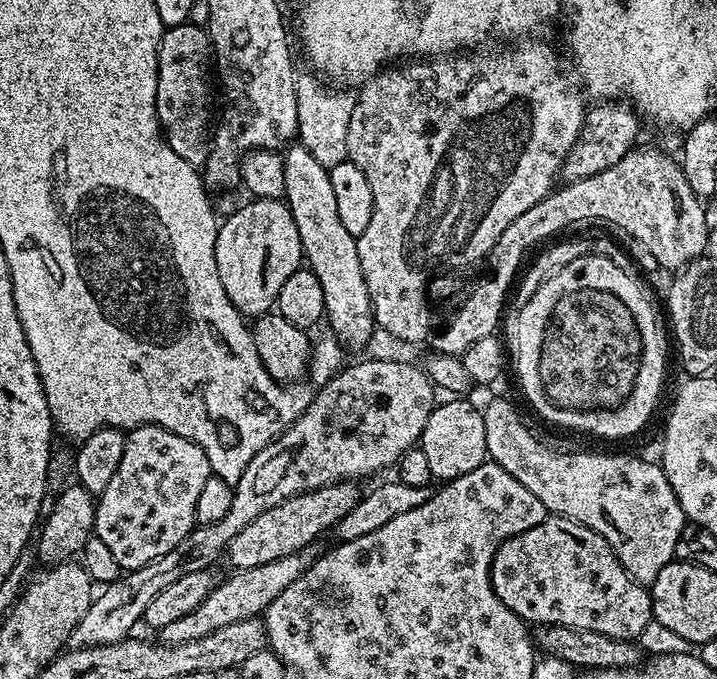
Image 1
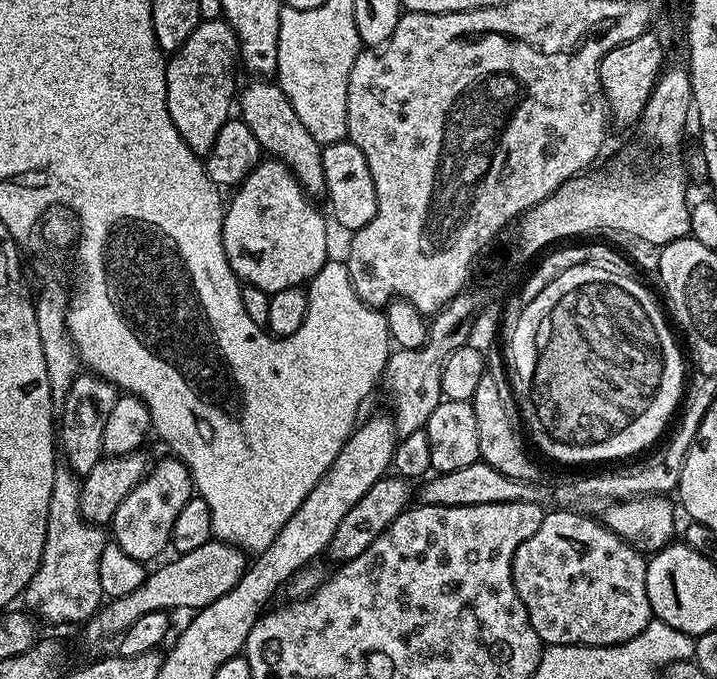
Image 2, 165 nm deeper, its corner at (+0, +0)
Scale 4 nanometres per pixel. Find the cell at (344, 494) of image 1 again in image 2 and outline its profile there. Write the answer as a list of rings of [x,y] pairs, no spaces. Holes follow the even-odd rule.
[[[215,538],[208,540],[206,546],[198,546],[198,550],[179,553],[169,564],[156,568],[145,575],[142,586],[117,600],[108,600],[83,625],[84,640],[88,644],[100,644],[103,640],[118,638],[142,614],[151,612],[171,613],[172,608],[192,608],[199,610],[210,606],[210,602],[218,602],[222,594],[229,592],[240,581],[246,571],[246,556],[241,549]]]

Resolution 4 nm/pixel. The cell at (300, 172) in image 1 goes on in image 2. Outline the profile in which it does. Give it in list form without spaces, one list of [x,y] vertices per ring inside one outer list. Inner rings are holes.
[[[268,78],[253,79],[253,84],[242,87],[238,92],[239,119],[250,126],[254,138],[258,138],[261,149],[271,159],[287,164],[294,178],[302,185],[309,197],[323,197],[328,191],[326,186],[326,170],[322,166],[322,145],[302,126],[298,114],[294,114],[294,106],[290,106],[290,98],[280,89],[279,83]]]

